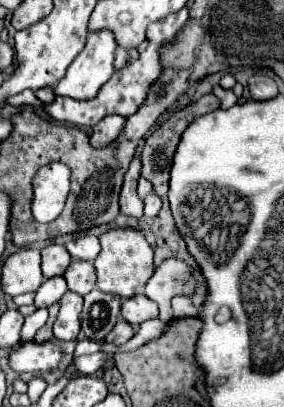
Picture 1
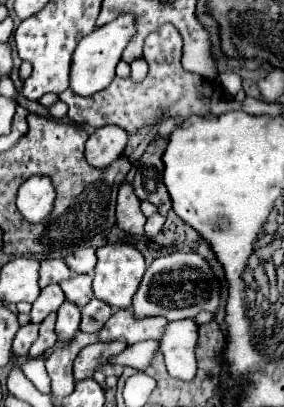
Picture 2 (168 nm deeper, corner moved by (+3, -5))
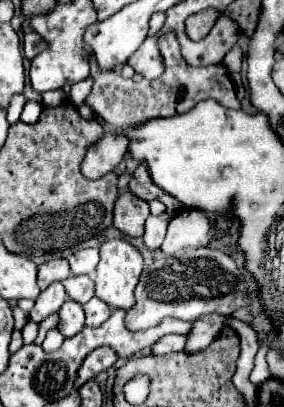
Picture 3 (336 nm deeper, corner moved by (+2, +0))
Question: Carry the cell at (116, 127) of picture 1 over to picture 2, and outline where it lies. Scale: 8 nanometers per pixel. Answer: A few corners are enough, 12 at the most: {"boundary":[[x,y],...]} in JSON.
{"boundary":[[94,130],[86,142],[86,160],[104,168],[124,152],[126,130]]}

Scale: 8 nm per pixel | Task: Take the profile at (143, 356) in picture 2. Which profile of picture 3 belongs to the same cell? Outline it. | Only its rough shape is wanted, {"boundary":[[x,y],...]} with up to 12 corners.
{"boundary":[[167,335],[153,345],[151,353],[183,351],[187,335]]}

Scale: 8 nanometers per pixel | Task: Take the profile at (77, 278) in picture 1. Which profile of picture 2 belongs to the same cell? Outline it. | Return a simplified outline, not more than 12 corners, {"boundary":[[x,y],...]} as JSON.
{"boundary":[[76,274],[60,288],[66,300],[84,306],[92,300],[92,276]]}

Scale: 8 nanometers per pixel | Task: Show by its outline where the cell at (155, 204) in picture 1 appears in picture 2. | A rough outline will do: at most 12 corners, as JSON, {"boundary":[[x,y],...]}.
{"boundary":[[158,212],[146,220],[146,234],[156,236],[164,224]]}

